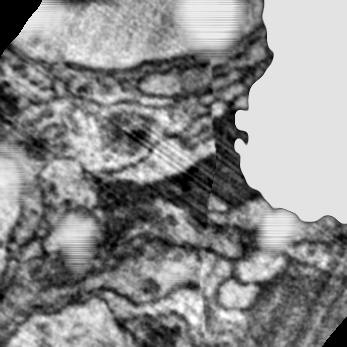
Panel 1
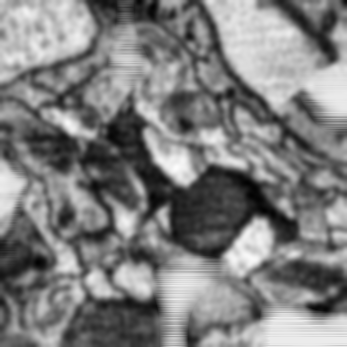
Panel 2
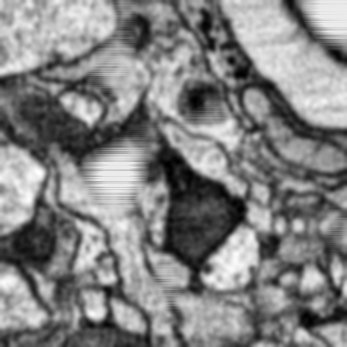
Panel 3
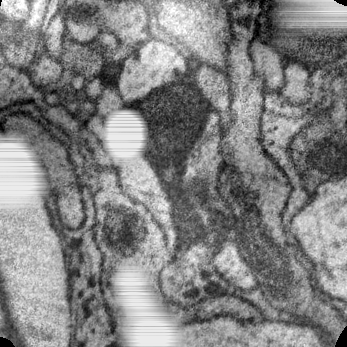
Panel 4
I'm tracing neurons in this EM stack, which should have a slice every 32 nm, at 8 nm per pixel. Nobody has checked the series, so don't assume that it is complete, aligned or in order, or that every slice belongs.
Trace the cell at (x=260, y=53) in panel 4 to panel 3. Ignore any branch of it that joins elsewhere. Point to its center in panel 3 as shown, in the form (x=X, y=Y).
(x=125, y=317)

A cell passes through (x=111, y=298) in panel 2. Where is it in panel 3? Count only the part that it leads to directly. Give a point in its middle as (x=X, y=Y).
(x=95, y=303)

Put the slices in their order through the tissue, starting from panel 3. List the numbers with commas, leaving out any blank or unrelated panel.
3, 4, 1, 2

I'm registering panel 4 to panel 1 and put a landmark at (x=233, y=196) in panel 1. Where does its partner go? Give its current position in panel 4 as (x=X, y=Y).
(x=202, y=109)

